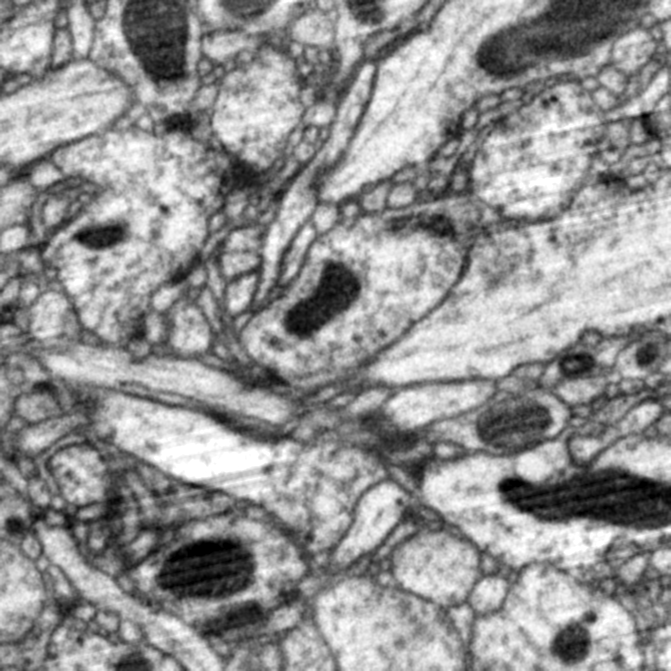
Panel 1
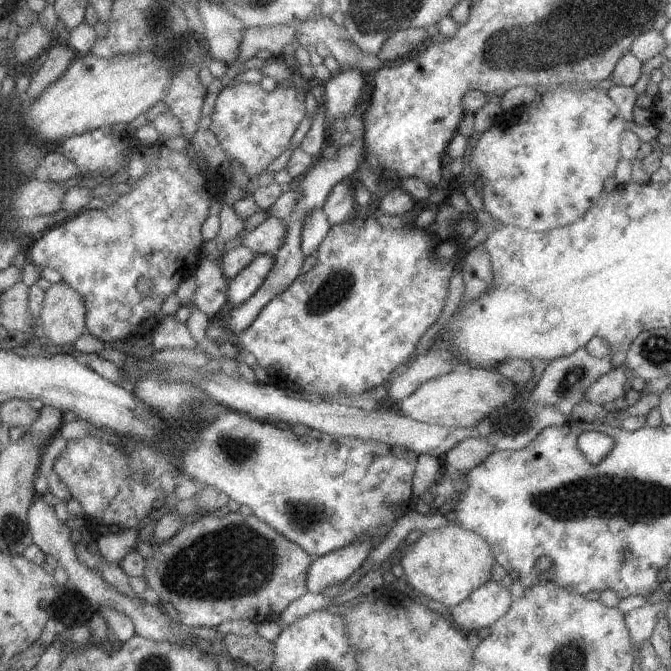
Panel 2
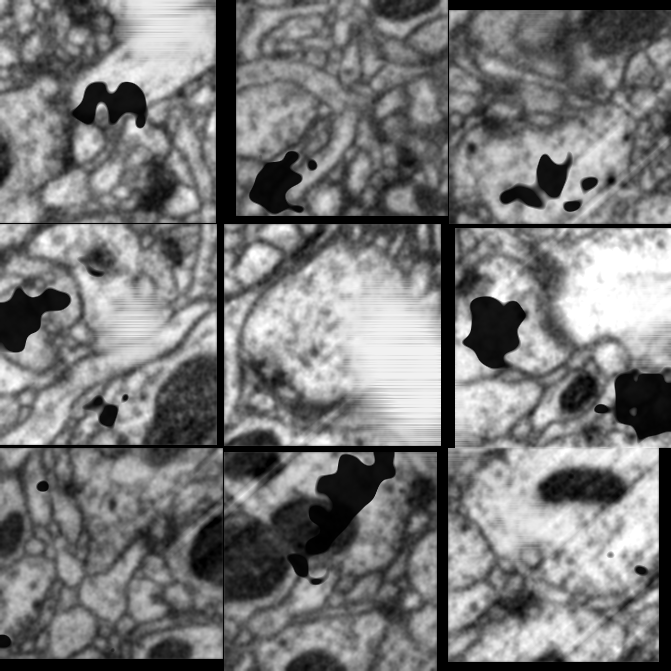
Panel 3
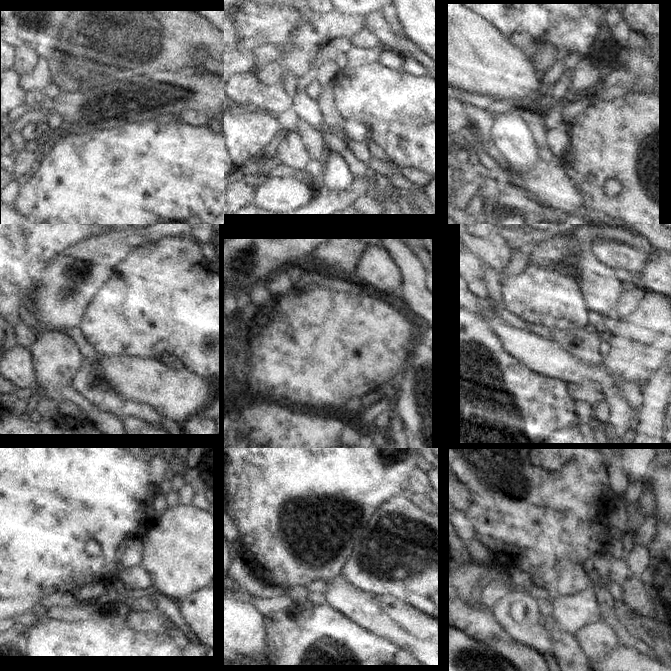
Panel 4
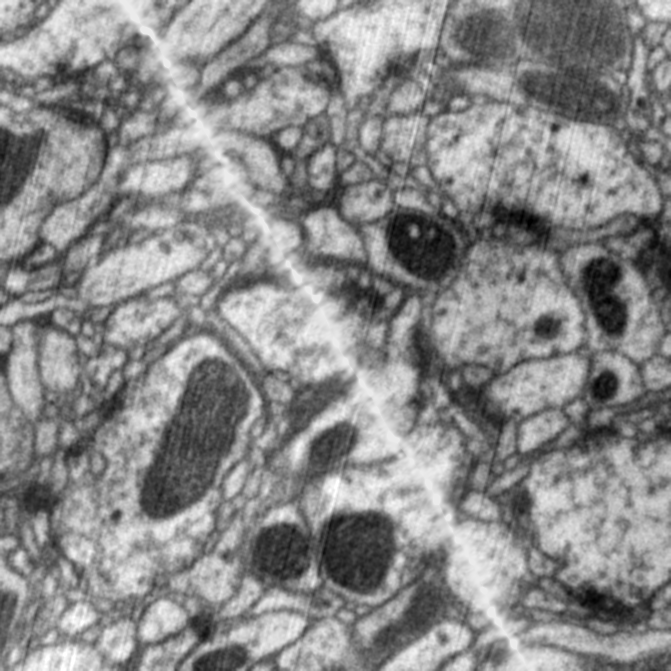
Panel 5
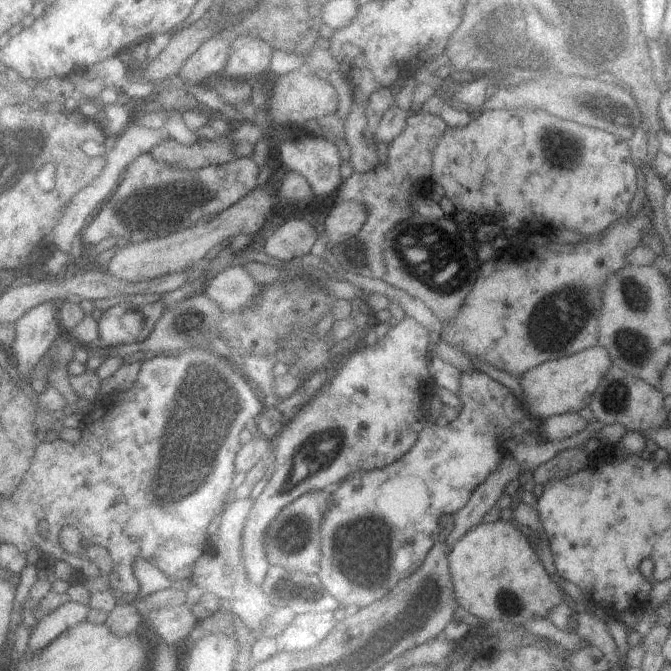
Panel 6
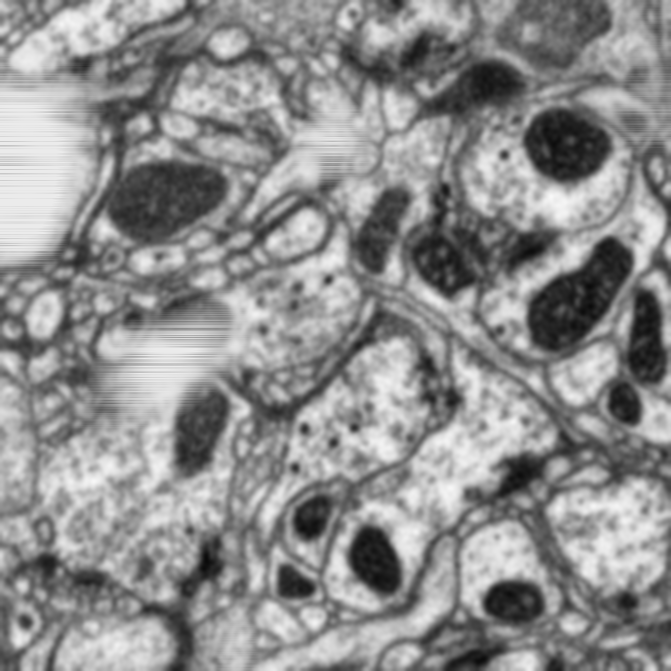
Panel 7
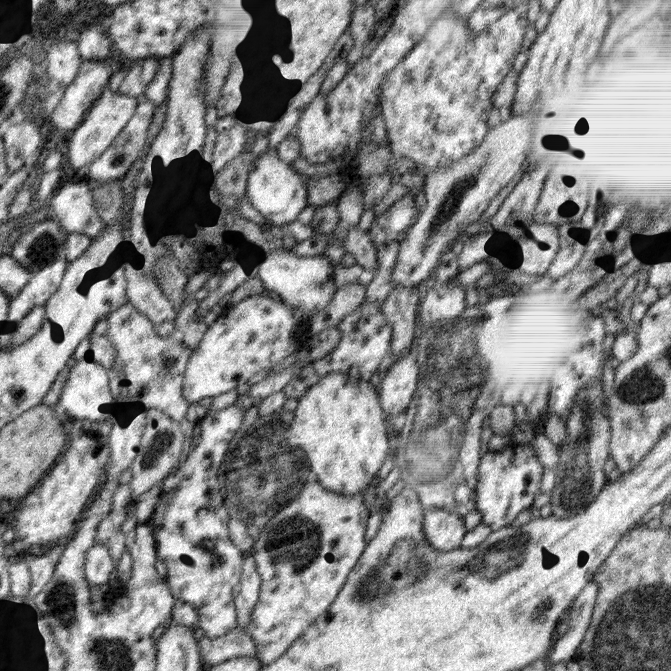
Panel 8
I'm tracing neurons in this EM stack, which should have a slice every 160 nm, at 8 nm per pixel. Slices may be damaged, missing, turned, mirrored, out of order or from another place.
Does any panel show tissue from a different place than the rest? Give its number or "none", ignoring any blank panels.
8

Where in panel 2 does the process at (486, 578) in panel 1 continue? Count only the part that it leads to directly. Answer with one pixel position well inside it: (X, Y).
(486, 605)

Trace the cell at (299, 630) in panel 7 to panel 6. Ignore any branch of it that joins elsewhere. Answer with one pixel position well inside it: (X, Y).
(223, 572)

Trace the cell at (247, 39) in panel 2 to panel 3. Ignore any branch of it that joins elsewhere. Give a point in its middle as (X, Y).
(294, 29)

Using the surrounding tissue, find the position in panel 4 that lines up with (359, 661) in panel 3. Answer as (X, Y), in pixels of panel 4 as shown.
(290, 651)

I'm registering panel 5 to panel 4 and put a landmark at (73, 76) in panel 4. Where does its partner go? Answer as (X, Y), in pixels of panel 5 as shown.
(595, 60)

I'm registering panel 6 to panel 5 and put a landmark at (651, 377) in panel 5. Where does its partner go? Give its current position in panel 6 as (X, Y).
(654, 383)

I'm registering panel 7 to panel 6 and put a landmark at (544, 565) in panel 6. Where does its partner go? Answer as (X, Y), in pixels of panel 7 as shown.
(544, 565)

